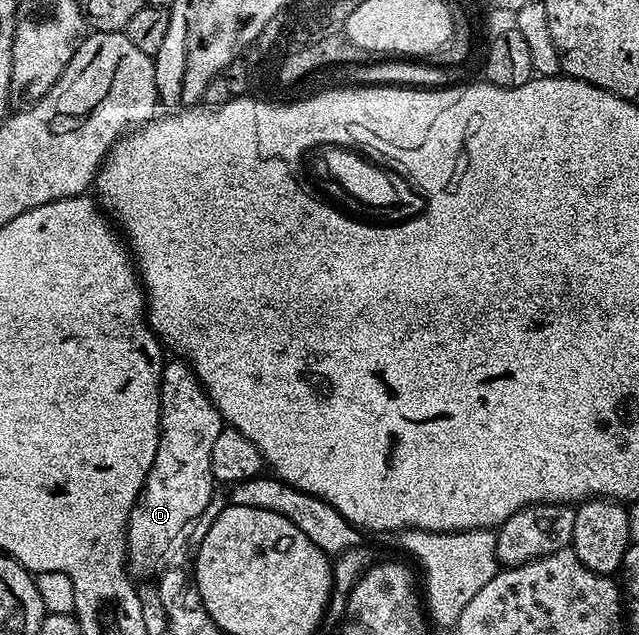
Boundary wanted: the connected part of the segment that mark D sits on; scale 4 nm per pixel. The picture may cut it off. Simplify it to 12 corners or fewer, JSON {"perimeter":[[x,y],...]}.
{"perimeter":[[191,366],[160,378],[158,453],[128,518],[133,578],[211,501],[225,426]]}

